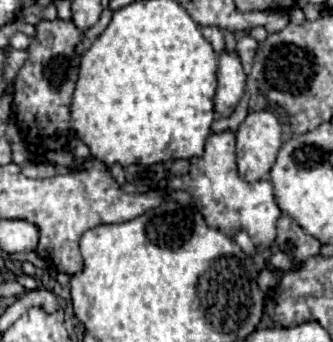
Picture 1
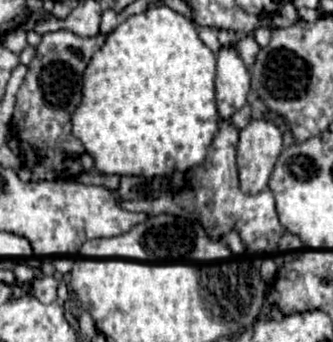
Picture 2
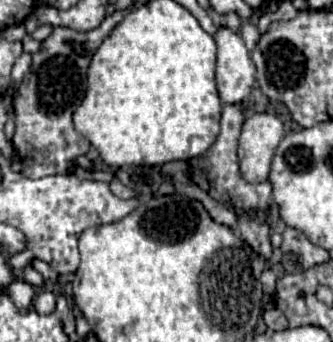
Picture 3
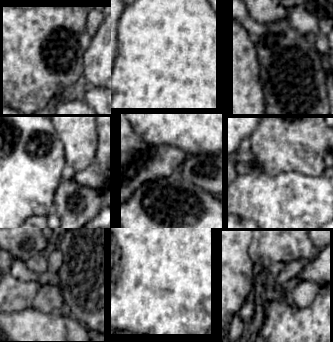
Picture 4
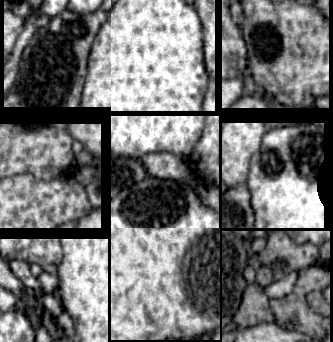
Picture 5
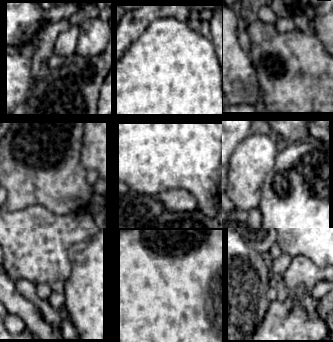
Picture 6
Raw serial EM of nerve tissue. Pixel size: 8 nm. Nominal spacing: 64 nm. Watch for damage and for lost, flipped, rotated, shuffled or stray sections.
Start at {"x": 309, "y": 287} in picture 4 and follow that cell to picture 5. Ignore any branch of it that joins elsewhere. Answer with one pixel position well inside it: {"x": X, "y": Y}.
{"x": 6, "y": 300}

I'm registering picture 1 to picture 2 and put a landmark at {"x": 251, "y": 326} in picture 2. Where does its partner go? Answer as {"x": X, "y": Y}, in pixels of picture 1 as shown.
{"x": 251, "y": 336}

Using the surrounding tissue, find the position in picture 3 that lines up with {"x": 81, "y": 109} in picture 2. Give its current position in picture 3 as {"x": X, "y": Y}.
{"x": 81, "y": 101}

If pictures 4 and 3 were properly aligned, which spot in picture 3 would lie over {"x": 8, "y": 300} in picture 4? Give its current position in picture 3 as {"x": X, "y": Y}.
{"x": 313, "y": 321}

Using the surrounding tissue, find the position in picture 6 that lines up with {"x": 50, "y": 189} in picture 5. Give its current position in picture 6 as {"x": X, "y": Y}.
{"x": 63, "y": 219}

